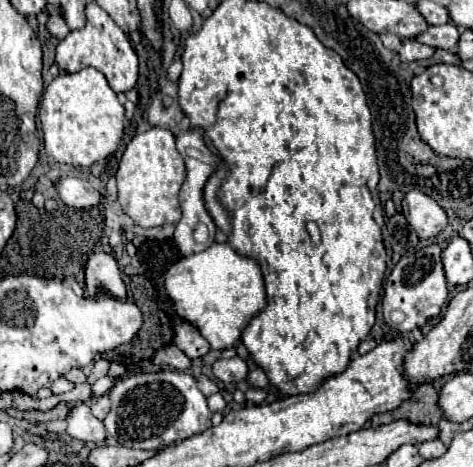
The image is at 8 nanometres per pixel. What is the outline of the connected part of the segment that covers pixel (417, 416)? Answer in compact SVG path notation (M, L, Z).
M421 384L415 388L413 396L405 400L399 408L377 414L371 418L373 426L381 424L391 424L393 420L409 420L411 424L425 424L425 426L435 426L441 420L441 410L437 406L437 390L433 384Z

